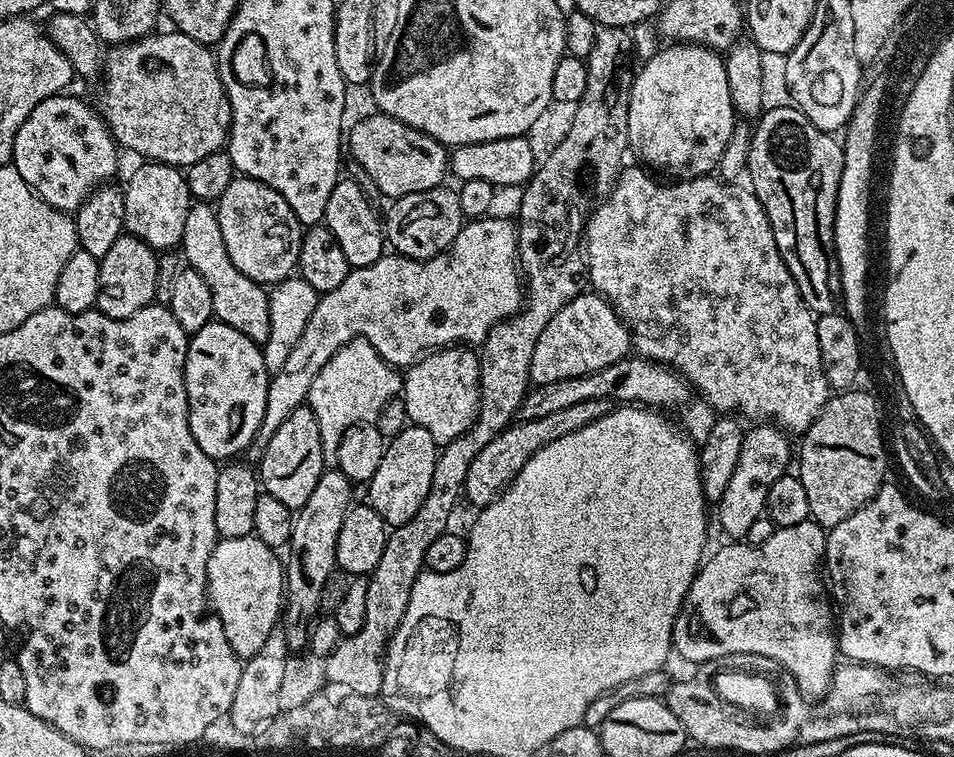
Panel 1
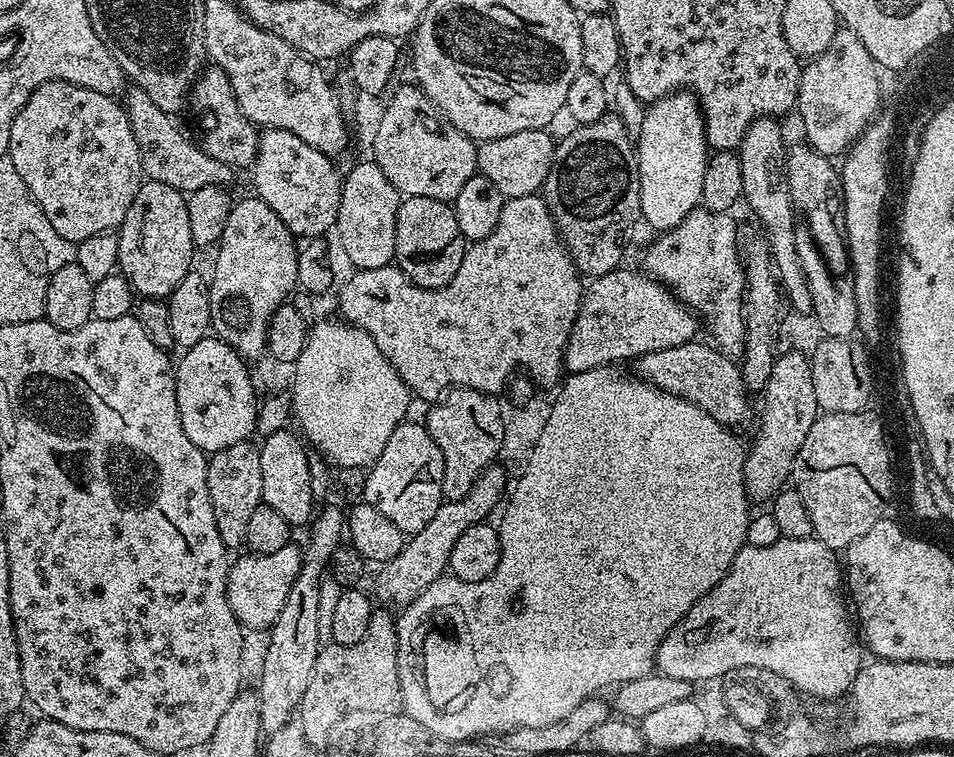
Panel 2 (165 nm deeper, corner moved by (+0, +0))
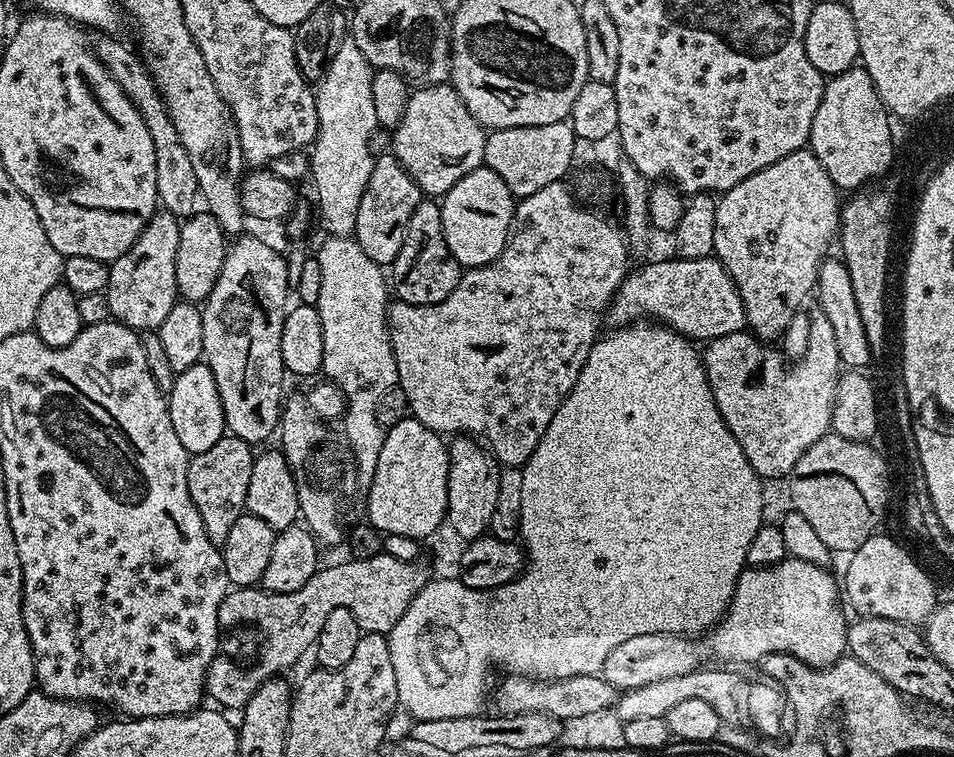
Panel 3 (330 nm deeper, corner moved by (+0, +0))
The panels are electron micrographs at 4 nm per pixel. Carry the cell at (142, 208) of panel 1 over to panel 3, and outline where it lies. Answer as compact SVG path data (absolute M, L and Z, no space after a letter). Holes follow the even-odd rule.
M157 210L146 222L142 234L126 250L126 254L119 256L117 260L111 261L108 269L108 315L127 328L137 330L158 330L162 322L166 322L166 314L170 314L172 307L178 303L176 290L176 259L178 258L178 234L180 233L181 221L172 212Z

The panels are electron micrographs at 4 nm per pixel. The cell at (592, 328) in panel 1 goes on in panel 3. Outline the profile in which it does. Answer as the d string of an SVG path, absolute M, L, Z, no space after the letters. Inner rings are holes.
M715 255L706 258L671 258L672 260L656 260L653 264L641 263L641 268L633 267L620 283L614 294L612 303L606 313L607 323L612 326L623 326L633 322L651 318L667 327L681 332L693 342L707 342L714 338L722 338L726 334L743 332L746 328L746 310L742 306L742 298L730 278L730 274L722 266Z

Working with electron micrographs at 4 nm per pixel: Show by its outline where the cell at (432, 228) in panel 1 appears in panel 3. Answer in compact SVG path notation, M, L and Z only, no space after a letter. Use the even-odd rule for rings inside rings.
M421 199L420 205L410 214L410 226L406 226L406 238L402 238L402 250L390 266L390 288L396 300L407 304L426 306L447 298L458 286L462 275L460 263L446 246L446 234L442 230L440 204L435 199Z

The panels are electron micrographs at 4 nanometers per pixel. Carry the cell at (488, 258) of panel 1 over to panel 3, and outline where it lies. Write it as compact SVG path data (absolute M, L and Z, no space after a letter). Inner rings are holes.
M564 180L558 182L550 182L550 186L542 186L542 190L537 190L535 194L523 197L517 203L516 217L512 220L512 235L508 238L508 245L502 250L502 254L498 254L498 258L494 258L494 262L490 262L486 266L481 268L467 269L461 275L458 286L454 286L454 290L447 296L442 302L437 304L427 304L426 306L418 306L417 304L407 304L401 300L389 303L388 306L388 333L390 334L390 342L392 343L392 349L394 350L394 362L396 363L396 378L398 381L399 391L404 391L404 396L408 399L408 408L411 415L418 422L422 422L430 430L439 432L441 434L463 434L469 438L479 438L481 441L486 442L486 447L501 465L507 466L508 464L512 468L519 469L530 458L530 454L534 454L534 450L538 446L538 442L542 442L542 434L546 434L546 426L550 426L550 418L554 418L554 414L558 410L558 406L562 406L562 402L570 394L570 390L574 386L574 382L578 382L578 374L582 374L582 366L586 366L586 358L590 354L592 345L596 343L598 337L601 335L602 329L600 329L600 323L603 325L606 320L606 313L608 311L608 305L612 303L614 294L620 288L620 283L624 280L625 276L630 271L630 255L628 251L628 241L625 239L625 231L619 223L616 224L608 216L603 216L603 211L593 210L588 206L581 206L578 203L577 197L567 188L567 183Z

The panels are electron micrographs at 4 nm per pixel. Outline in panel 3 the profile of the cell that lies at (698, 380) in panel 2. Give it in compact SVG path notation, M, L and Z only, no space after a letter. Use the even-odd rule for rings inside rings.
M816 306L811 309L810 315L812 325L806 354L791 362L786 359L779 347L769 346L747 330L714 338L707 341L702 348L704 369L708 375L708 385L714 394L714 402L718 402L718 410L730 434L734 434L738 446L742 446L746 462L750 462L750 466L754 466L754 470L765 481L776 480L779 476L791 476L798 458L802 458L802 454L806 454L806 450L814 446L814 442L829 435L832 427L836 383L840 381L842 365L838 358L834 329L826 319L826 314Z

